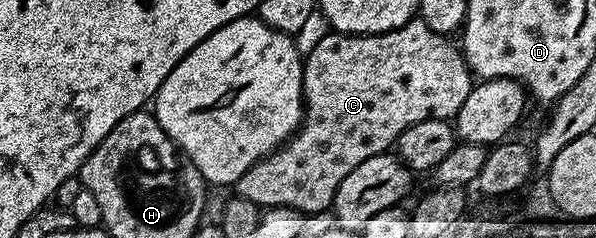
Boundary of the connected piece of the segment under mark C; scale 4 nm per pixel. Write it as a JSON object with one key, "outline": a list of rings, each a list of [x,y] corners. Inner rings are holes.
{"outline":[[[420,19],[404,23],[404,27],[396,27],[387,33],[365,33],[363,37],[355,37],[349,33],[326,32],[324,39],[320,39],[320,43],[316,43],[316,47],[312,47],[312,51],[305,54],[302,63],[302,104],[304,106],[302,124],[285,145],[275,149],[261,161],[257,161],[252,168],[244,171],[244,175],[240,175],[236,183],[237,196],[266,209],[296,209],[303,215],[329,210],[334,203],[336,187],[340,187],[344,178],[350,172],[356,171],[356,167],[360,167],[364,159],[372,159],[372,155],[387,152],[397,142],[398,136],[408,131],[408,127],[412,127],[412,123],[424,123],[424,119],[450,121],[460,111],[460,107],[464,107],[464,99],[468,99],[472,88],[472,74],[470,68],[466,66],[466,59],[462,55],[461,48],[450,41],[453,40],[447,34],[432,31],[432,27],[428,27],[428,23]]]}

